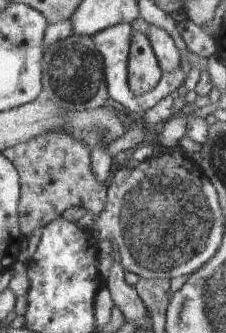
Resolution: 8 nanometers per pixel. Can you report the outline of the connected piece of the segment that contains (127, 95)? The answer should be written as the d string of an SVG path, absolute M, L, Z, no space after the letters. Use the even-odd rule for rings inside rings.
M120 23L93 36L96 48L103 54L105 58L105 72L107 74L107 82L109 93L112 99L122 103L124 107L130 110L133 118L141 118L142 115L154 108L161 100L176 92L178 88L184 84L186 80L186 72L180 67L173 73L165 72L161 78L159 85L145 95L137 95L129 85L129 62L131 54L131 44L133 43L132 28L128 23Z

